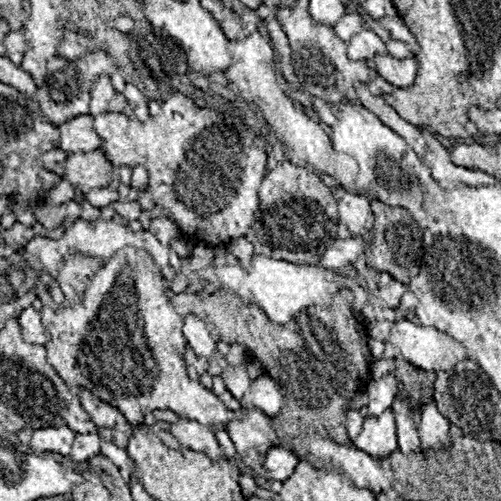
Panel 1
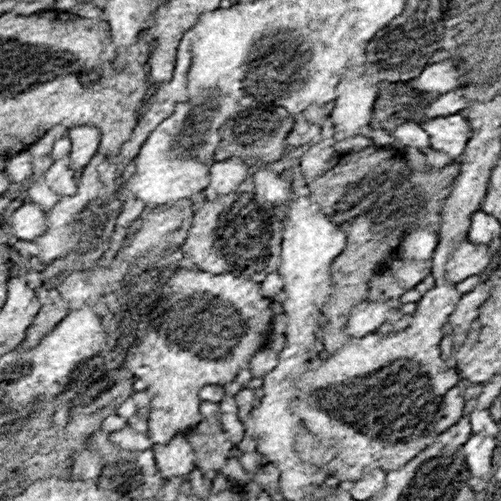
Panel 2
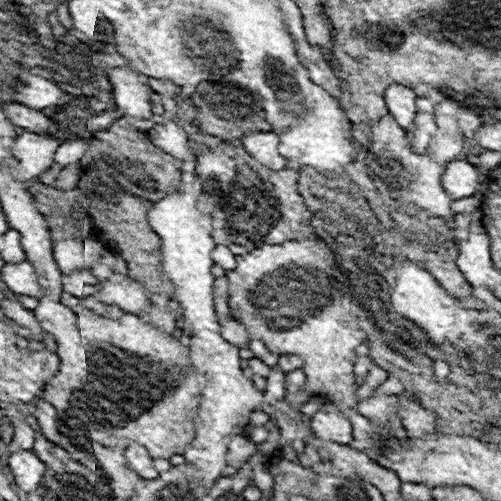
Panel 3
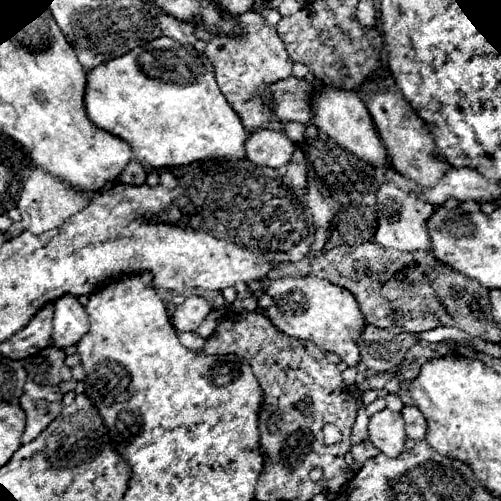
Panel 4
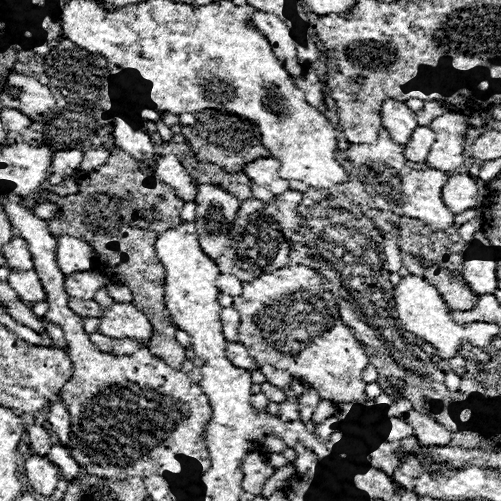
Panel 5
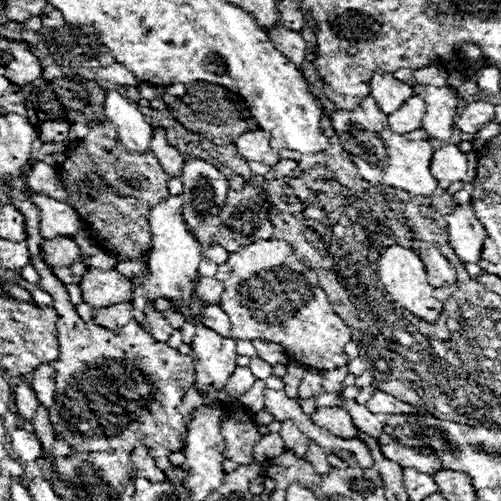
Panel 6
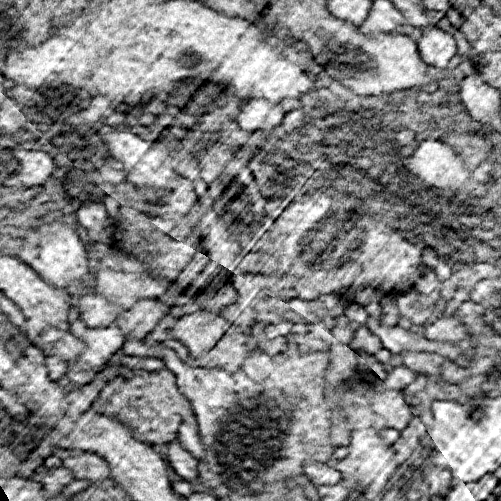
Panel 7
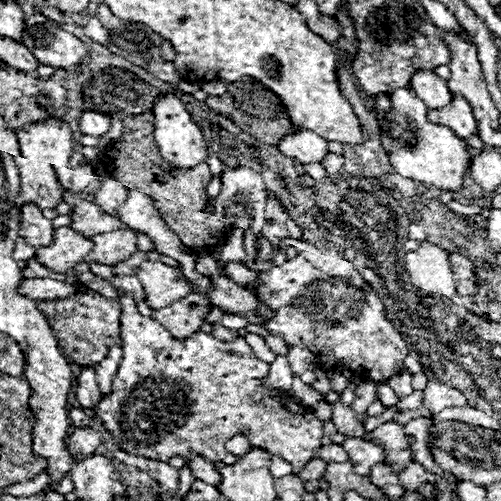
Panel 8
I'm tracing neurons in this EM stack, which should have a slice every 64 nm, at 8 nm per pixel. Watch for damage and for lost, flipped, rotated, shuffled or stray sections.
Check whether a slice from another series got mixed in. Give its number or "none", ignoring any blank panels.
4

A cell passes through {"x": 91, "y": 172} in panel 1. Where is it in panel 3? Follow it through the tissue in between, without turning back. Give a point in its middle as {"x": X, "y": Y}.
{"x": 294, "y": 436}

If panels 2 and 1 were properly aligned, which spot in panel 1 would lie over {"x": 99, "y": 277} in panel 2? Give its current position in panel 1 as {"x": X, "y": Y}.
{"x": 265, "y": 75}

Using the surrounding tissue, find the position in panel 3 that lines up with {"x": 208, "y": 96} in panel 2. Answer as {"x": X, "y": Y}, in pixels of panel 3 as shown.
{"x": 274, "y": 65}

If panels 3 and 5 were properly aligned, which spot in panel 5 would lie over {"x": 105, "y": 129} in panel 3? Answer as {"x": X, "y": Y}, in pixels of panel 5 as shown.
{"x": 105, "y": 163}

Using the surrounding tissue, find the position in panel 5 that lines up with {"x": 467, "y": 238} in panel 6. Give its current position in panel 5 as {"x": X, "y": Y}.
{"x": 479, "y": 265}

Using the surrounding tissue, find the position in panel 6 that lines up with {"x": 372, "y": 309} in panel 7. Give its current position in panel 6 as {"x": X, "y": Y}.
{"x": 276, "y": 372}

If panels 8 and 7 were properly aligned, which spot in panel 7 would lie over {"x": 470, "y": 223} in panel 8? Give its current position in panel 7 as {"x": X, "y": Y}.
{"x": 445, "y": 104}

